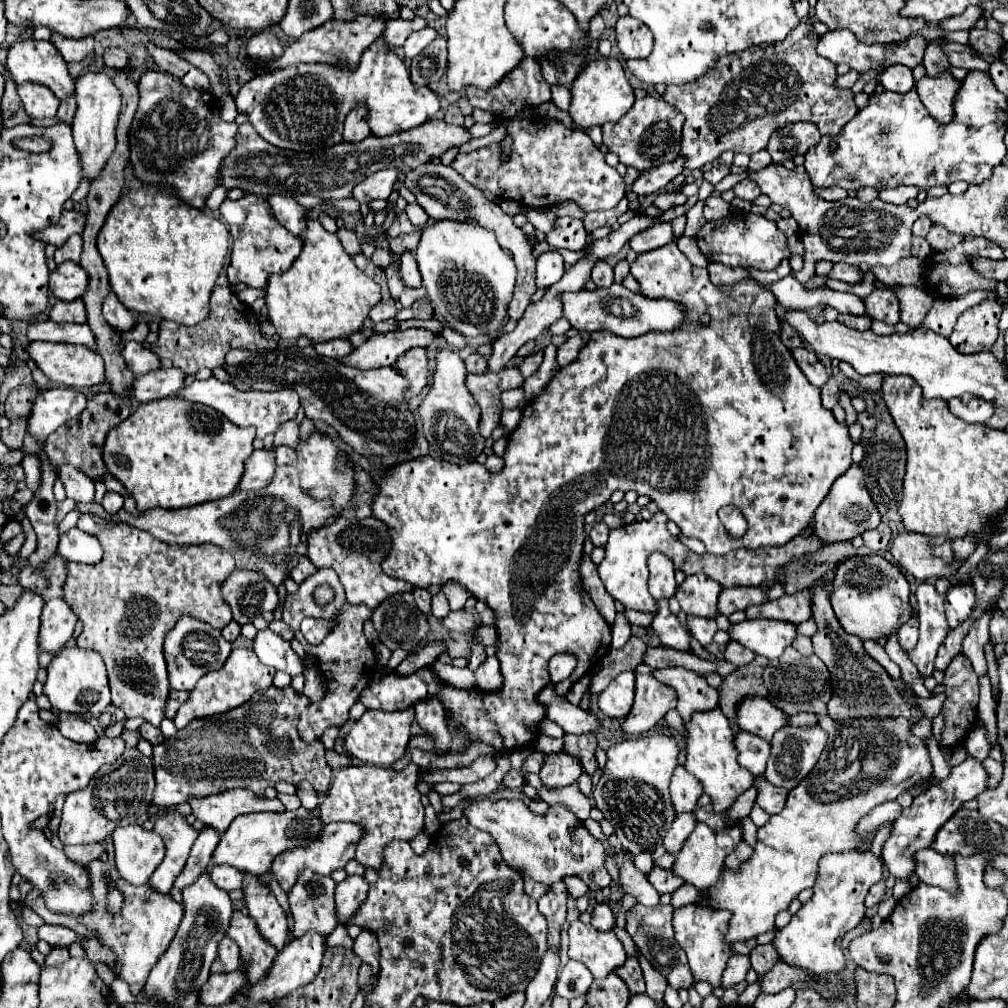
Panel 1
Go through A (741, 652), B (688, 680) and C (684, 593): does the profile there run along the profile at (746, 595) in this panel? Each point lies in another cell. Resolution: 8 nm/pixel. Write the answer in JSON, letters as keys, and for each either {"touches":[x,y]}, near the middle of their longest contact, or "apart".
{"A":"apart","B":"apart","C":{"touches":[717,600]}}

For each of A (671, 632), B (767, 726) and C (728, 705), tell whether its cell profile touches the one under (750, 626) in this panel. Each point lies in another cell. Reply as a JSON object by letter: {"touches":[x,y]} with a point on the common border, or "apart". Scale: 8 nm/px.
{"A":"apart","B":"apart","C":{"touches":[764,657]}}

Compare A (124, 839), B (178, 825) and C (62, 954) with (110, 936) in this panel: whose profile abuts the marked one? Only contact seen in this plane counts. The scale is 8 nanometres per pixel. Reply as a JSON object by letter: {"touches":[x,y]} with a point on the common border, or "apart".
{"A":{"touches":[132,883]},"B":{"touches":[156,890]},"C":"apart"}

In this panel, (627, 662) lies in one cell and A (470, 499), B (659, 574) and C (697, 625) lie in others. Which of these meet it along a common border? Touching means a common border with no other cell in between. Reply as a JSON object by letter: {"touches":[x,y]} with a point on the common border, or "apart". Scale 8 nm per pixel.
{"A":{"touches":[604,655]},"B":"apart","C":"apart"}

